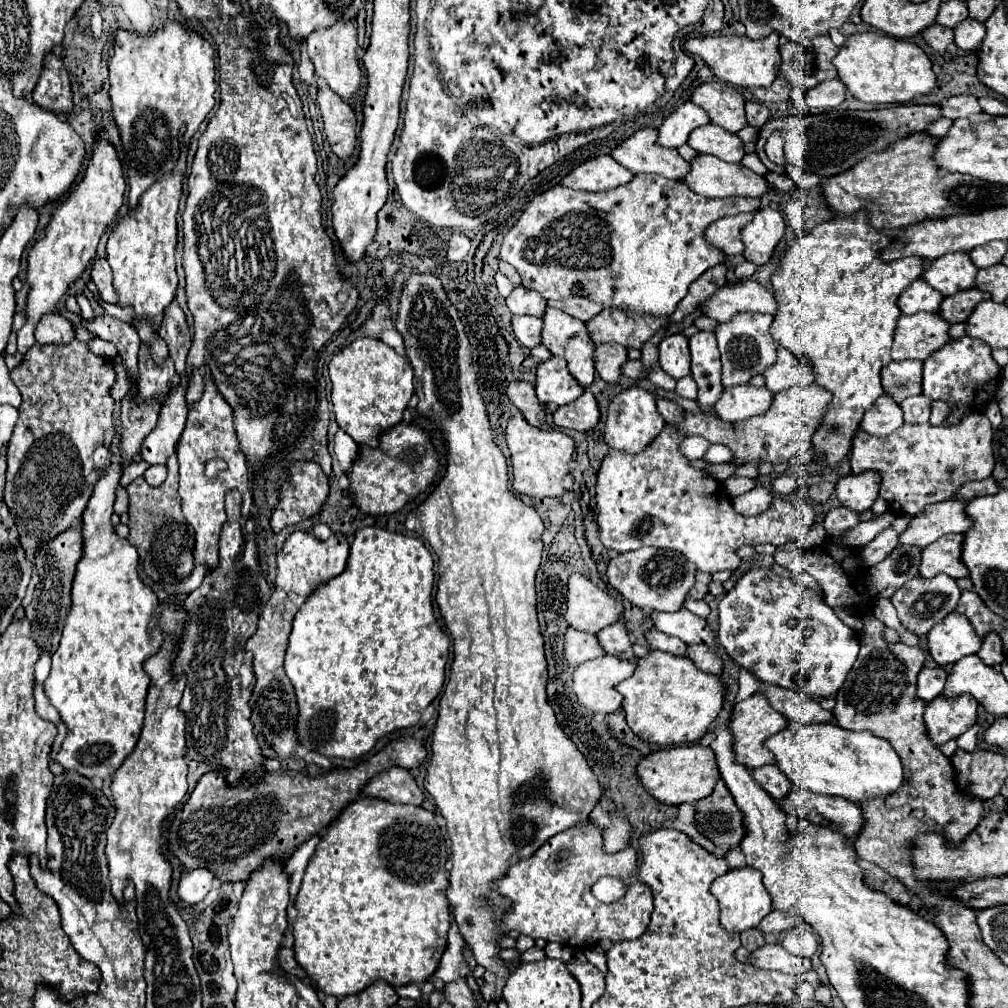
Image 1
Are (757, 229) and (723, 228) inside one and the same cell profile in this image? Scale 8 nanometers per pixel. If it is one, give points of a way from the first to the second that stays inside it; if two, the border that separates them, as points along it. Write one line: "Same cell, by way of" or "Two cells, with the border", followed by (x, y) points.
Two cells, with the border (742, 255), (743, 251), (745, 250), (745, 244), (741, 239), (741, 229), (747, 223), (749, 223), (749, 221), (753, 220), (754, 212)

